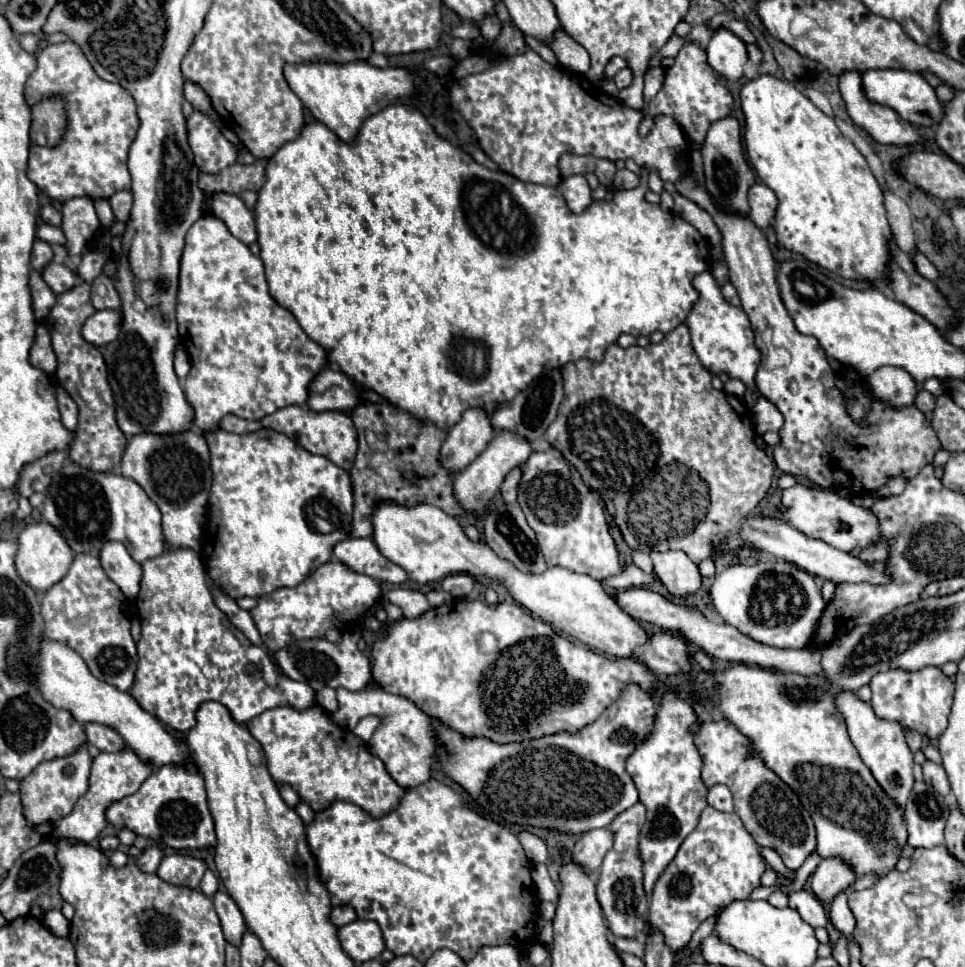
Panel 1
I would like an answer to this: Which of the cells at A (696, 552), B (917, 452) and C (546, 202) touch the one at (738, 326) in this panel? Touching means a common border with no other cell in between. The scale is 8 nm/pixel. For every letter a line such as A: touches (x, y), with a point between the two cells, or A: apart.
A: touches (695, 352)
B: touches (751, 327)
C: touches (696, 292)

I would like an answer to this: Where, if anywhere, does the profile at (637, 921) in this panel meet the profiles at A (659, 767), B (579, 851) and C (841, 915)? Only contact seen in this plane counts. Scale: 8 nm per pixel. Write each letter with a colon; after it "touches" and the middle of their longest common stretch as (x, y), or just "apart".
A: touches (639, 850)
B: touches (606, 851)
C: apart

